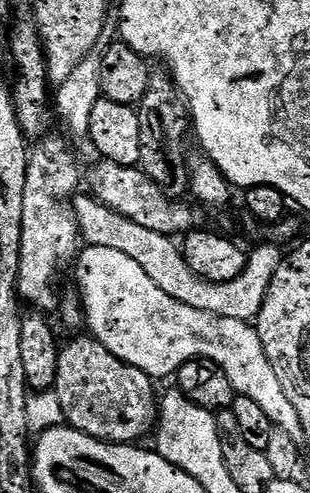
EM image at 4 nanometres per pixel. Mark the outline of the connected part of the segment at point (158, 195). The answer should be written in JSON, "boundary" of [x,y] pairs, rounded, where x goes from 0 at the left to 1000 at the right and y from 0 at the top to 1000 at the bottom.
{"boundary":[[[326,325],[313,333],[290,351],[294,381],[287,385],[300,402],[355,424],[394,432],[394,440],[471,465],[497,465],[497,473],[558,481],[594,481],[610,469],[629,469],[648,458],[645,436],[629,428],[632,420],[616,410],[606,414],[581,412],[594,408],[571,408],[542,394],[532,381],[510,377],[448,337],[397,339],[348,325]]]}

